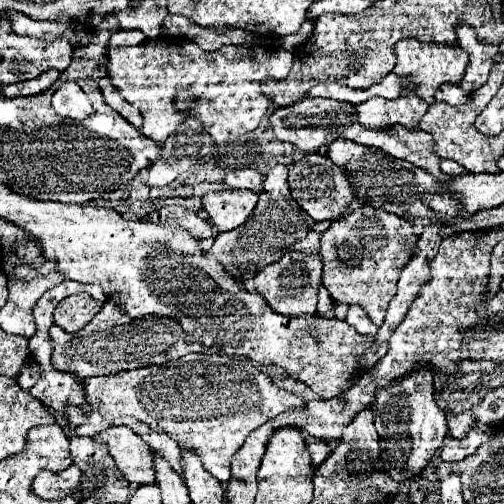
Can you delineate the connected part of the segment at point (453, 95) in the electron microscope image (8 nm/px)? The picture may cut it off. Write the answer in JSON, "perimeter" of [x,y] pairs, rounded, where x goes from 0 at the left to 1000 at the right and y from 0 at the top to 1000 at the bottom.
{"perimeter":[[[879,167],[863,183],[863,202],[883,202],[883,206],[919,206],[935,194],[931,183],[919,183],[907,167]]]}

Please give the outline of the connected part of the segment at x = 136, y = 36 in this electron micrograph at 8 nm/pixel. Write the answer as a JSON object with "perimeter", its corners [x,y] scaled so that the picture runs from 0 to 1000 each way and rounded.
{"perimeter":[[[236,60],[236,63],[224,63],[224,67],[220,67],[220,79],[212,83],[212,103],[220,103],[220,95],[272,91],[272,87],[284,83],[284,79],[288,79],[288,71],[284,71],[284,63],[276,63],[276,60],[260,60],[260,63]]]}

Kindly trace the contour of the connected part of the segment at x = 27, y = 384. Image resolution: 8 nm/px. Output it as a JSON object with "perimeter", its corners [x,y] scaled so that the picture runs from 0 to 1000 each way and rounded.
{"perimeter":[[[58,710],[58,714],[50,718],[50,726],[46,726],[34,758],[42,762],[42,770],[58,774],[58,770],[73,758],[73,750],[77,750],[77,726],[73,726],[73,718],[69,718],[65,710]]]}

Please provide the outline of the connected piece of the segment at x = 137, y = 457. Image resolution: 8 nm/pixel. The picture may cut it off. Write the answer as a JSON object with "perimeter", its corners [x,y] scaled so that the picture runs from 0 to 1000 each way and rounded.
{"perimeter":[[[224,845],[204,861],[188,865],[188,873],[208,877],[216,885],[220,905],[228,909],[252,956],[308,960],[308,929],[304,929],[308,893],[288,873],[280,873],[260,849]]]}

